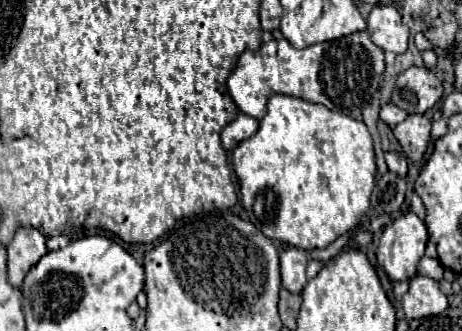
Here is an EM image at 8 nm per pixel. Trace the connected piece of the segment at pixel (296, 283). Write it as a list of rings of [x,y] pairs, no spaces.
[[[342,236],[338,238],[334,244],[330,244],[328,248],[320,250],[302,250],[302,248],[294,248],[288,246],[284,248],[284,252],[280,254],[280,270],[282,270],[282,286],[290,292],[302,292],[302,288],[306,286],[306,264],[310,260],[318,260],[318,262],[328,262],[332,256],[336,256],[346,244],[348,244],[350,236]]]

